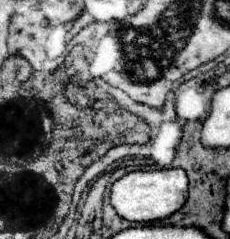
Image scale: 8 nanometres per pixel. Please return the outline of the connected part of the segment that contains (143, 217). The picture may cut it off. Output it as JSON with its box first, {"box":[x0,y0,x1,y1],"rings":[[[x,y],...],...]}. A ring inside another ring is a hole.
{"box":[110,168,188,222],"rings":[[[182,168],[170,170],[136,170],[114,182],[110,202],[120,218],[128,222],[156,222],[172,216],[182,208],[188,196],[188,178]]]}

